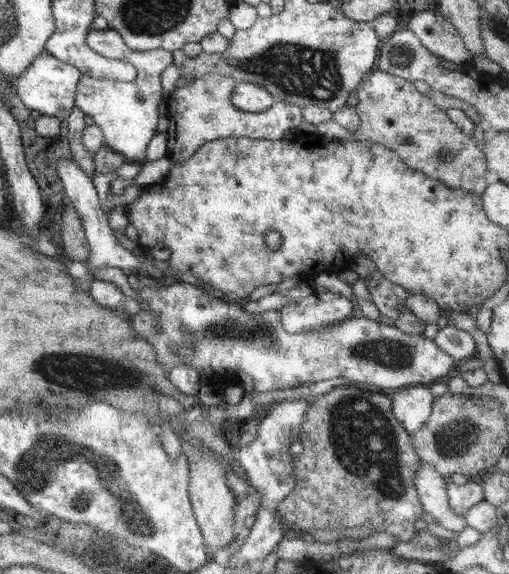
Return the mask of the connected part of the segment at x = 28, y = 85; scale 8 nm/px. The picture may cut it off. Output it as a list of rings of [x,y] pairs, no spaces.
[[[45,50],[36,57],[28,70],[13,79],[13,83],[22,103],[35,115],[53,116],[62,121],[68,119],[72,108],[75,106],[77,84],[82,75],[81,70],[58,60]]]

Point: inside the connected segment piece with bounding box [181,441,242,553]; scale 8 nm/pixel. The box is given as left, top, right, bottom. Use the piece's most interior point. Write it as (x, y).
(213, 501)

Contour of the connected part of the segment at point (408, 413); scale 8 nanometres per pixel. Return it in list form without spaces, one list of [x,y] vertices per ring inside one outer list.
[[[425,385],[399,388],[398,392],[392,394],[392,411],[402,427],[409,434],[414,434],[430,418],[434,399],[435,396]]]

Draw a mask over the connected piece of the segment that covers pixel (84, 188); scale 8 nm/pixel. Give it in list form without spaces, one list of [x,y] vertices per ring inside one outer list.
[[[60,159],[57,164],[57,175],[60,177],[66,202],[72,205],[80,220],[82,221],[83,227],[85,228],[85,237],[89,242],[91,250],[90,256],[87,258],[87,262],[90,263],[90,268],[102,268],[104,266],[114,266],[120,269],[133,269],[136,272],[144,271],[146,264],[140,262],[137,256],[132,251],[128,251],[116,240],[116,237],[108,224],[108,217],[98,201],[98,195],[96,188],[92,184],[92,179],[88,177],[84,171],[70,159]]]

